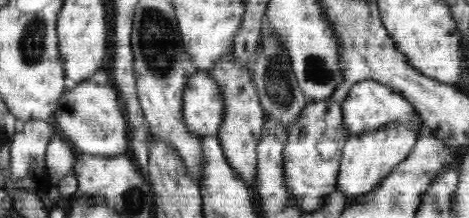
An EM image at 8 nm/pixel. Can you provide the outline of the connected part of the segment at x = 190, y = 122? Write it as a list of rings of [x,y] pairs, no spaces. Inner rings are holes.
[[[199,70],[189,78],[182,99],[187,130],[203,138],[218,135],[225,120],[224,99],[209,70]]]

